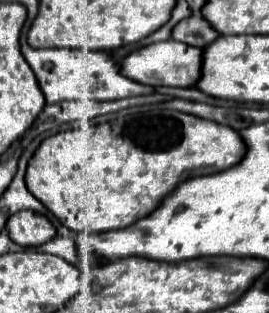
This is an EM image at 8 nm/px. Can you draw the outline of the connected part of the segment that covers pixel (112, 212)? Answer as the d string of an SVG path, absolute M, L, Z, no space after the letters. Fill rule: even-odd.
M149 111L129 117L119 117L111 123L81 127L73 131L61 131L47 137L27 167L29 191L69 229L73 231L111 231L125 229L139 219L153 213L159 203L183 181L209 175L211 169L235 167L245 155L245 143L241 135L221 123L201 119L179 111Z

